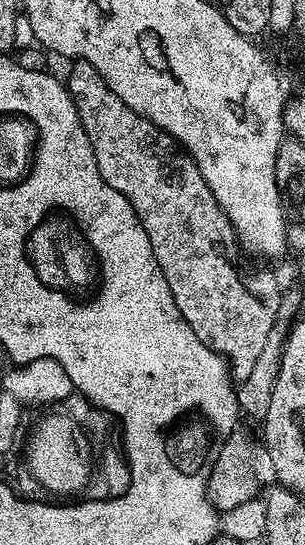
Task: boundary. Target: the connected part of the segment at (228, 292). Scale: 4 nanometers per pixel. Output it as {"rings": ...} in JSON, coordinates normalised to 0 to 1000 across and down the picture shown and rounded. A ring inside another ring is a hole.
{"rings":[[[249,110],[226,121],[236,123],[223,128],[216,156],[269,220],[269,235],[282,235],[295,272],[308,272],[308,294],[321,294],[334,330],[413,360],[466,418],[479,418],[492,455],[544,506],[544,521],[557,521],[570,558],[584,558],[584,572],[610,594],[636,602],[636,617],[744,657],[764,695],[797,697],[830,681],[830,670],[869,637],[872,617],[898,598],[925,525],[905,519],[902,506],[879,495],[823,495],[813,488],[787,488],[793,453],[774,435],[774,420],[754,411],[741,389],[728,389],[702,352],[689,352],[689,338],[662,330],[662,316],[613,275],[541,239],[521,239],[502,224],[439,206],[426,191],[400,191],[308,117]]]}

